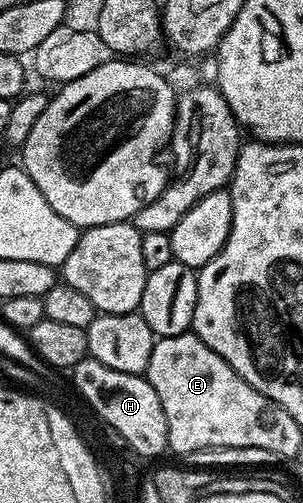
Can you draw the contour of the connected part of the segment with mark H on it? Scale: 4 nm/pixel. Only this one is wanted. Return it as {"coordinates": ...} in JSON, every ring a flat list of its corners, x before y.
{"coordinates":[[94,358,78,361,78,365,71,368,72,383,76,391,109,423,111,430,122,431,136,447,147,456,155,454,163,456,168,451,168,430,166,429,166,413,162,413,162,401,158,401,158,393,154,393,154,385,150,385,144,375,134,373,118,373,118,369,110,369,110,365,102,365,102,361]]}

